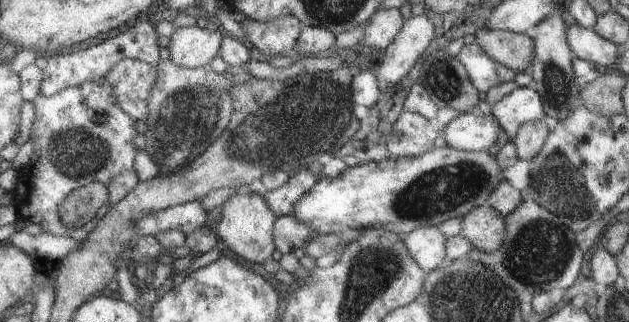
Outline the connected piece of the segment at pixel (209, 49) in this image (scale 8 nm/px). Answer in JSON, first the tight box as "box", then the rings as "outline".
{"box":[170,26,225,68],"outline":[[[194,26],[178,28],[171,37],[170,60],[179,67],[200,68],[220,55],[225,35],[219,31]]]}

